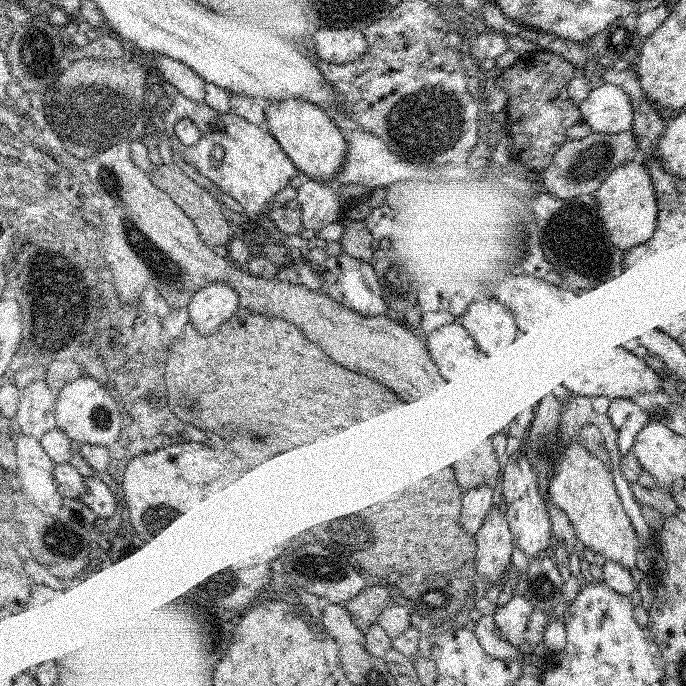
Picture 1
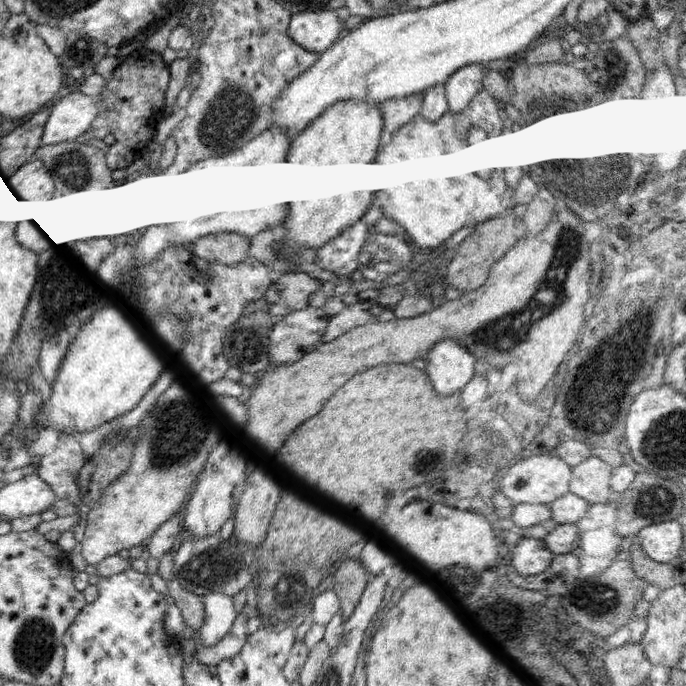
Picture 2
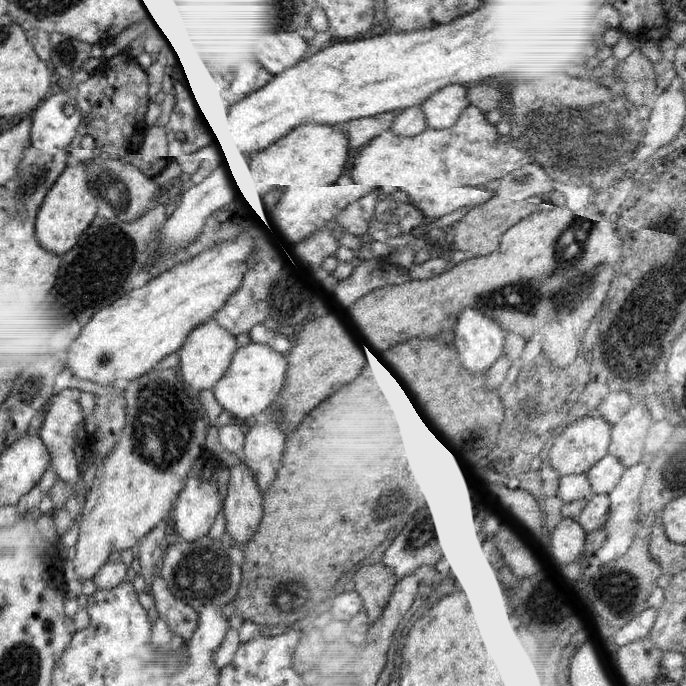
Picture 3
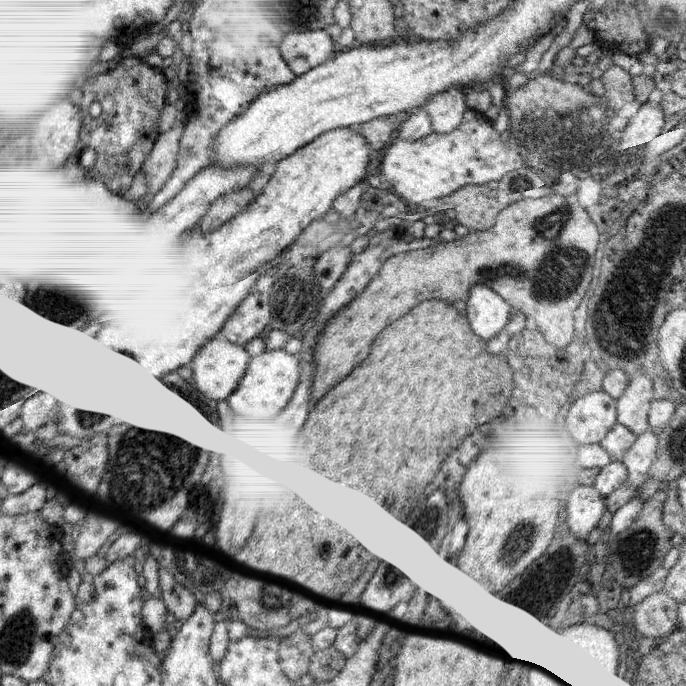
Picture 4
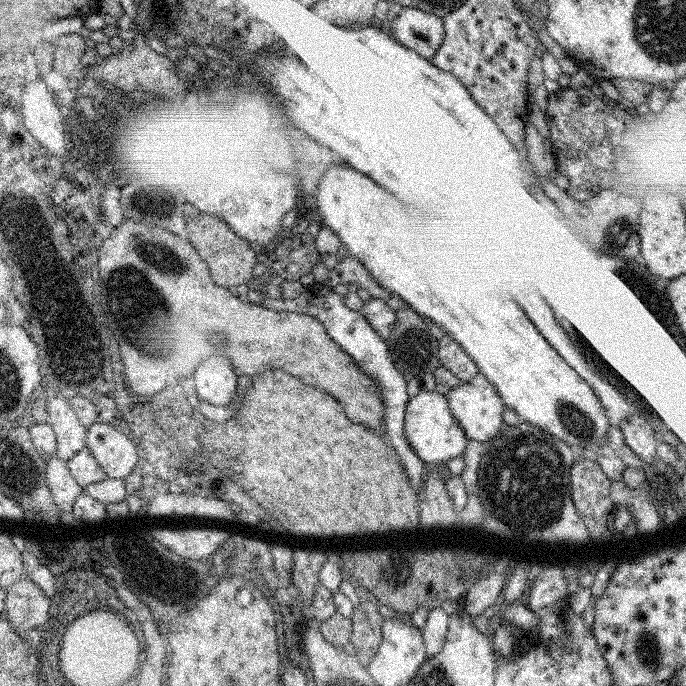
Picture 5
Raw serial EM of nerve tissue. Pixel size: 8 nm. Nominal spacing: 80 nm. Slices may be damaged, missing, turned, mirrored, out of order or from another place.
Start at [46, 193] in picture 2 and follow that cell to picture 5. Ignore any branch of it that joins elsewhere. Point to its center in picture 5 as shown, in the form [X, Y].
[668, 250]

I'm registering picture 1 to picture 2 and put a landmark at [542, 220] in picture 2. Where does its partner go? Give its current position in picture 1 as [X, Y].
[139, 170]

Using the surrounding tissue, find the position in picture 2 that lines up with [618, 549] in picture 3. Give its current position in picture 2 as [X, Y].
[596, 569]

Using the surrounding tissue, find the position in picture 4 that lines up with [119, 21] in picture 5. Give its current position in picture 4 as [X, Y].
[573, 51]

